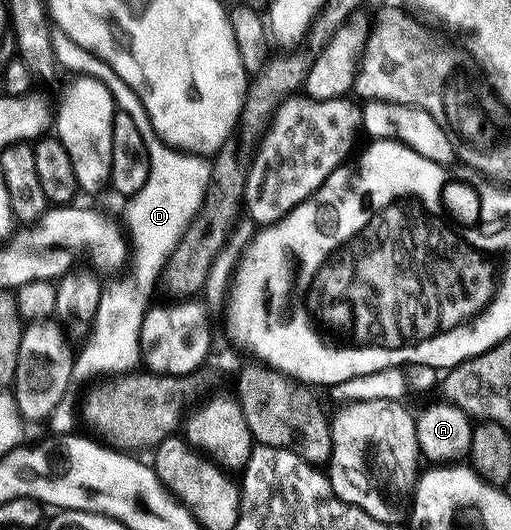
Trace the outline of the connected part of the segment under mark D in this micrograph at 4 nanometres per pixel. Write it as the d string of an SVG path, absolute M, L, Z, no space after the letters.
M53 27L52 45L54 46L54 58L61 69L68 74L81 74L93 76L110 90L112 101L117 109L130 114L134 127L142 133L142 142L146 142L146 150L150 154L150 174L146 178L146 186L135 192L127 201L128 209L122 215L127 233L130 235L130 244L134 251L130 256L130 269L132 268L132 284L112 284L103 289L98 302L98 314L94 318L92 333L88 335L84 348L75 353L73 362L73 381L92 380L95 376L115 377L117 374L128 374L133 371L135 364L142 360L140 353L140 331L142 330L142 318L150 307L148 295L152 292L156 280L161 279L164 265L168 263L174 246L182 238L182 234L190 226L190 222L198 214L198 210L204 201L204 195L210 182L211 163L205 157L196 155L195 152L187 152L173 147L152 129L150 118L146 114L146 106L110 70L102 58L90 54L74 38L70 38L60 27Z

